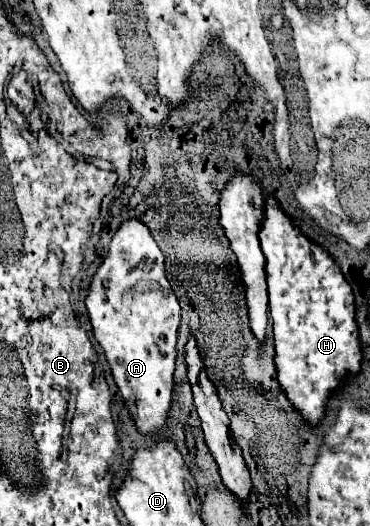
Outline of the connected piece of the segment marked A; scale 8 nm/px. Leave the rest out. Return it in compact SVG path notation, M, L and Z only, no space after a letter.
M131 218L121 222L119 230L111 238L109 254L103 258L101 266L97 268L95 276L89 282L85 306L89 310L93 336L105 350L105 358L111 366L115 384L119 386L125 404L131 408L135 426L139 428L141 434L153 434L155 430L165 426L167 410L171 406L173 370L177 356L175 346L177 346L177 328L181 322L181 308L165 276L163 254L141 220Z

